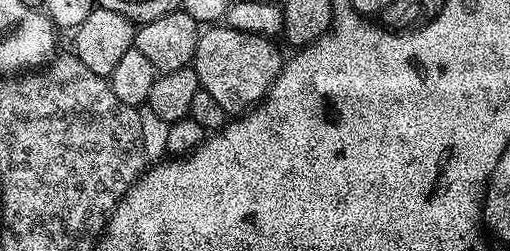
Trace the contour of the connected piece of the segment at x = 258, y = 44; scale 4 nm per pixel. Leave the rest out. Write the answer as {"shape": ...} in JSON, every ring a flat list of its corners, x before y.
{"shape":[[225,23,203,28,198,35,196,55,192,62,192,68,198,76,199,86,204,91,208,91,208,95,212,95,212,99,216,99,216,103,220,103,220,107,224,107,227,115,245,114,265,97,266,92,272,87,272,83,280,75,284,56,282,57,281,51,274,44,275,42,271,38,232,29]]}

